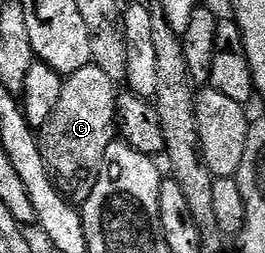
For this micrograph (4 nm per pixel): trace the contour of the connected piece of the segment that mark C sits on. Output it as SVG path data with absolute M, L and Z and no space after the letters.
M90 63L64 78L59 103L55 103L51 119L47 119L45 126L39 130L37 142L43 163L50 177L57 182L58 189L74 206L84 205L91 195L103 155L118 132L117 94L115 83L107 71Z

